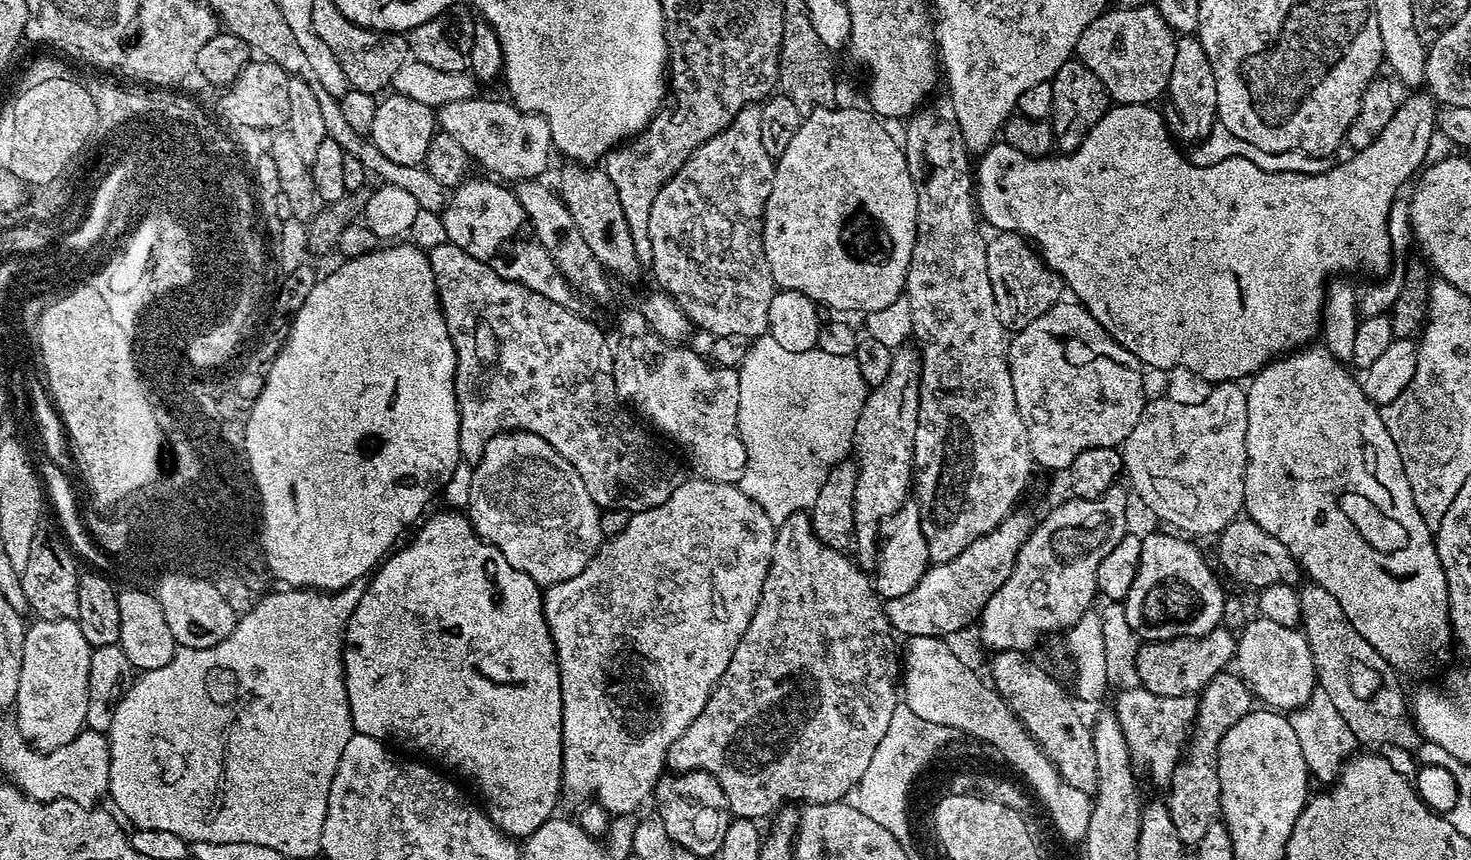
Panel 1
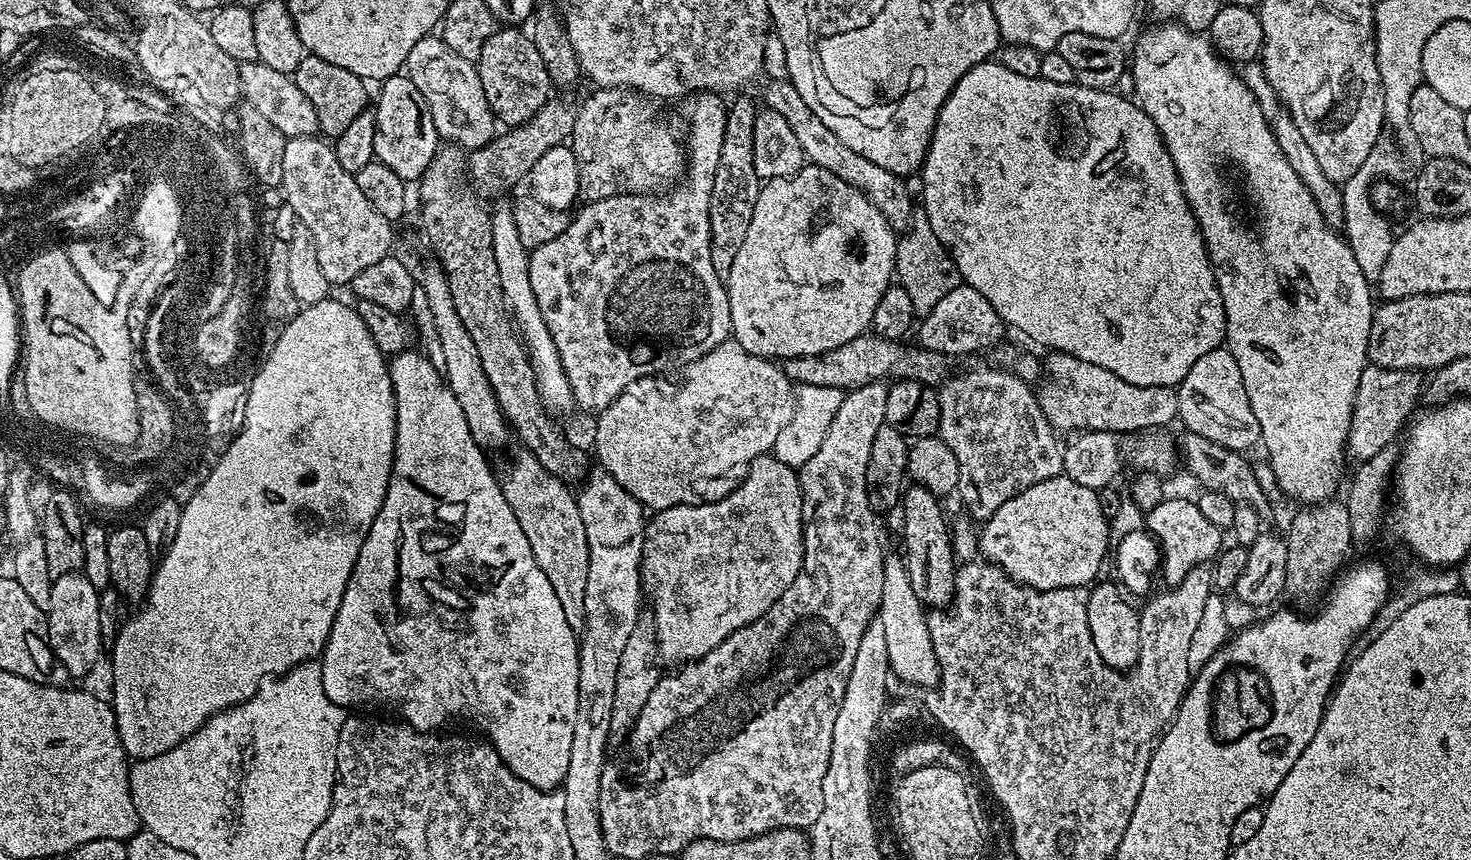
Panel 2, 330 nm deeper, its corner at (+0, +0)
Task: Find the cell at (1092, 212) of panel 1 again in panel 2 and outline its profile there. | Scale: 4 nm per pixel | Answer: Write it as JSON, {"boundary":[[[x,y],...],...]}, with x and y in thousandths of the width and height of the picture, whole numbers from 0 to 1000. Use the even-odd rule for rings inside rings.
{"boundary":[[[670,72],[663,74],[649,100],[649,105],[643,114],[640,128],[636,138],[636,145],[634,152],[634,159],[631,166],[631,178],[627,192],[627,206],[628,205],[628,234],[627,241],[632,255],[632,264],[635,272],[638,274],[638,280],[646,295],[651,314],[653,316],[653,323],[655,329],[658,330],[666,342],[674,356],[678,360],[678,365],[682,370],[683,378],[686,383],[691,381],[693,386],[697,386],[702,395],[705,395],[707,400],[710,400],[710,406],[717,409],[724,409],[730,416],[736,416],[736,421],[744,421],[744,426],[749,426],[749,430],[755,430],[755,435],[760,435],[763,444],[768,444],[771,449],[790,449],[796,451],[801,449],[806,435],[809,435],[809,426],[817,416],[817,412],[823,412],[823,407],[830,403],[833,399],[833,392],[833,365],[831,353],[831,342],[827,330],[827,314],[824,309],[824,301],[821,299],[821,292],[818,285],[818,273],[816,270],[816,260],[813,257],[813,250],[808,238],[808,228],[805,224],[805,217],[802,215],[802,203],[799,200],[798,188],[793,174],[791,163],[789,158],[788,151],[785,147],[785,142],[775,124],[774,120],[766,116],[764,112],[761,112],[761,106],[751,105],[749,102],[736,102],[735,98],[720,98],[710,93],[709,90],[695,91],[695,86],[689,86],[684,81],[679,72]]]}

